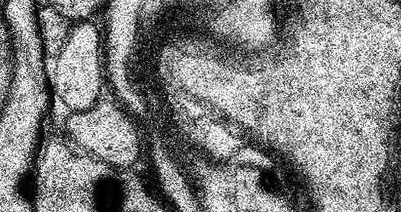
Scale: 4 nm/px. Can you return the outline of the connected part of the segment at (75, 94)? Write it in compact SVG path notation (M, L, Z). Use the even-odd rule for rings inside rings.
M93 19L70 24L67 44L60 49L59 55L52 57L47 72L50 94L56 100L58 97L69 113L87 111L87 107L102 100L101 88L107 85L102 26Z

